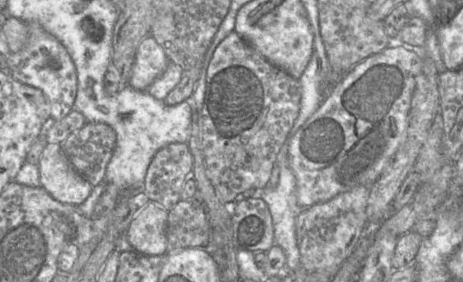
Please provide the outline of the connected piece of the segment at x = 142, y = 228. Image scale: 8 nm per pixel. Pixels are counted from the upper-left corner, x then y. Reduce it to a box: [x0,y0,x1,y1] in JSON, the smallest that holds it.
[126,201,168,256]

